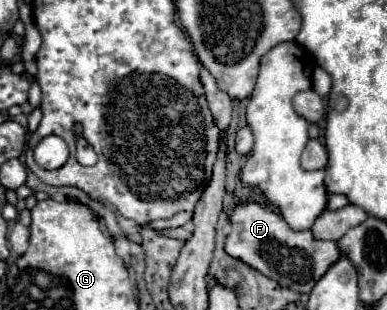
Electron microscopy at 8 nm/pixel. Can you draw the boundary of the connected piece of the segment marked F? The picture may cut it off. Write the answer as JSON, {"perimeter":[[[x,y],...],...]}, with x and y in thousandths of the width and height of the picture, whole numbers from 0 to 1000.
{"perimeter":[[[672,655],[615,661],[594,700],[594,726],[584,816],[708,900],[718,919],[770,945],[801,945],[827,894],[879,835],[863,777],[822,777],[801,745],[755,745],[718,687]]]}

